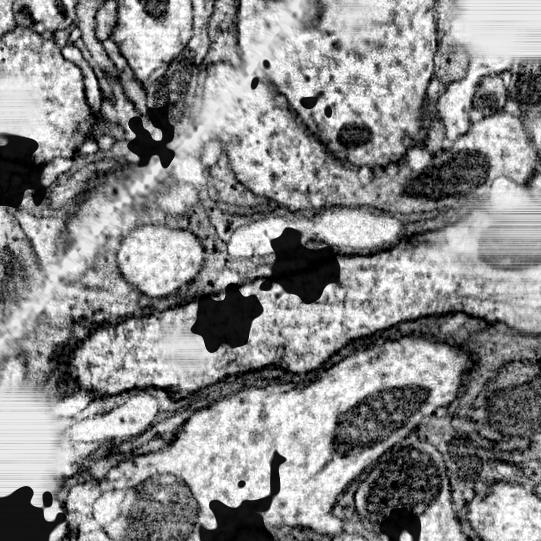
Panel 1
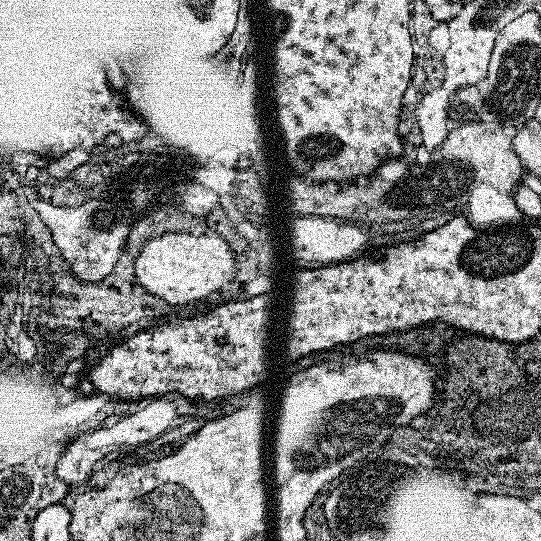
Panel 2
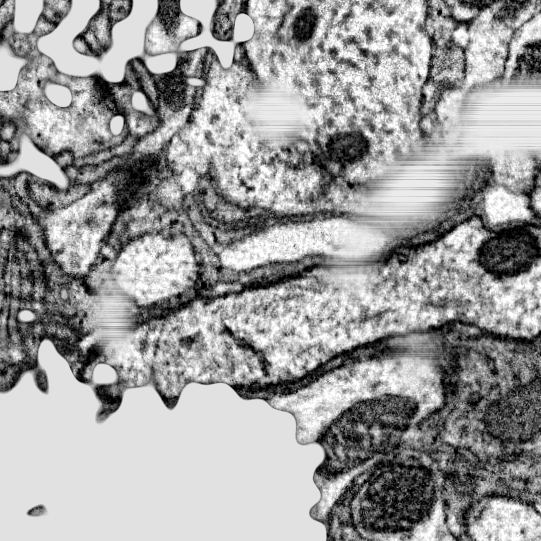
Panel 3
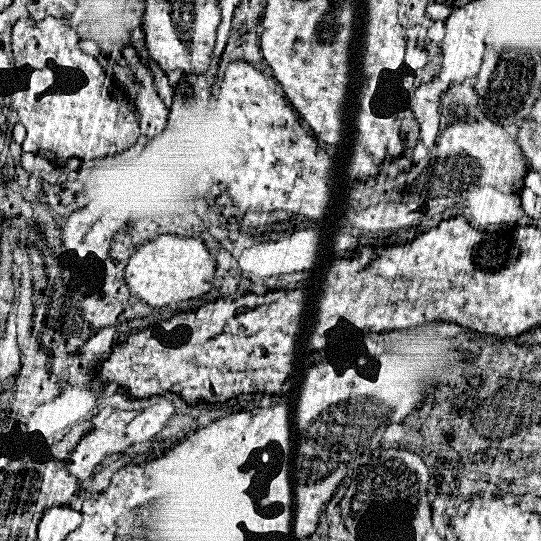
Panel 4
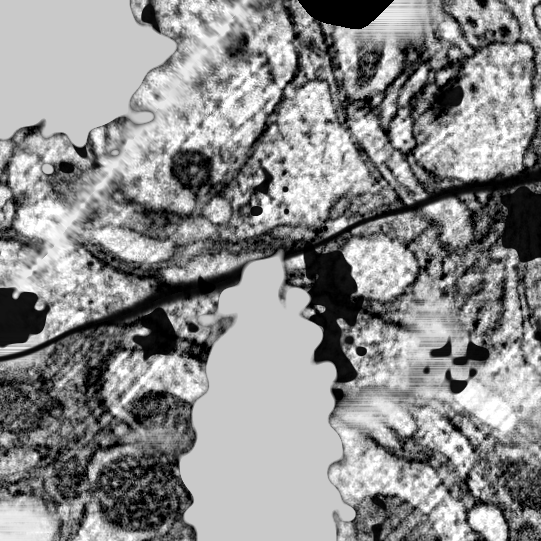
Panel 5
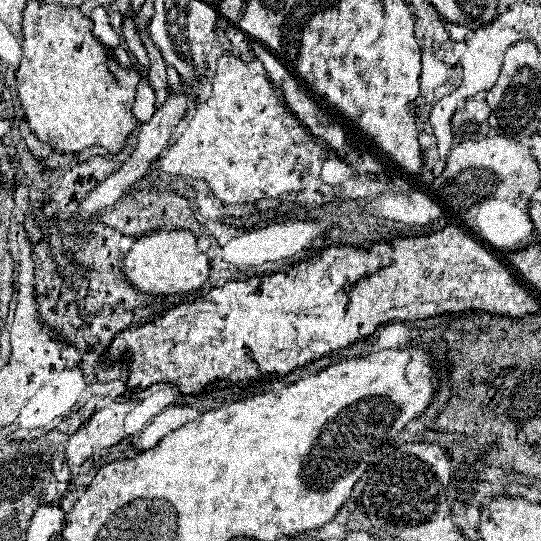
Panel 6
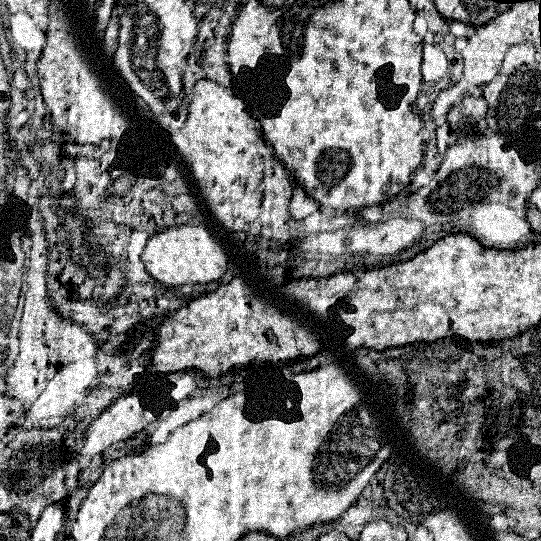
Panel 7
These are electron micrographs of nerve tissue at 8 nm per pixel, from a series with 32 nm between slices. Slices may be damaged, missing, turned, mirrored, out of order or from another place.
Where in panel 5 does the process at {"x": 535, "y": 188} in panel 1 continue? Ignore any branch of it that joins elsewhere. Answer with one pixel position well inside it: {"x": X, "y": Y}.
{"x": 0, "y": 221}

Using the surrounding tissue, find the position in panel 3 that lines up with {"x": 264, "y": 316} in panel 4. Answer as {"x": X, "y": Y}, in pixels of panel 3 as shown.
{"x": 241, "y": 313}

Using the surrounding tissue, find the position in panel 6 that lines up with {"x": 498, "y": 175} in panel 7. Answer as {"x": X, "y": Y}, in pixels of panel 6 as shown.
{"x": 505, "y": 174}

